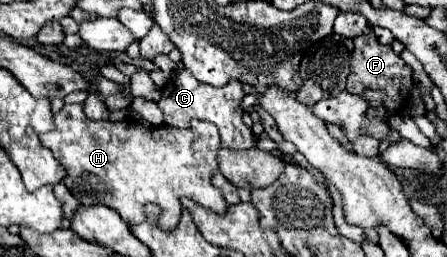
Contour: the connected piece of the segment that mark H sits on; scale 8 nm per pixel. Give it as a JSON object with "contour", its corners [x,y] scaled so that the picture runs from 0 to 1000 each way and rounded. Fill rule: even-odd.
{"contour":[[[145,409],[128,447],[123,447],[123,486],[128,502],[87,525],[92,556],[110,572],[123,603],[123,619],[145,650],[150,696],[141,704],[154,743],[177,774],[181,798],[208,805],[208,798],[235,798],[248,805],[271,837],[275,860],[289,875],[311,875],[324,860],[324,798],[342,790],[360,813],[360,837],[347,852],[347,875],[365,899],[391,891],[391,875],[405,852],[405,767],[423,767],[436,790],[481,821],[499,829],[508,821],[508,790],[499,774],[499,751],[472,712],[472,681],[490,665],[485,634],[485,588],[490,588],[490,510],[477,479],[463,471],[427,471],[427,494],[418,502],[396,502],[383,486],[360,486],[360,494],[329,494],[311,479],[306,463],[280,463],[262,479],[244,471],[204,471],[186,440],[186,409]]]}

